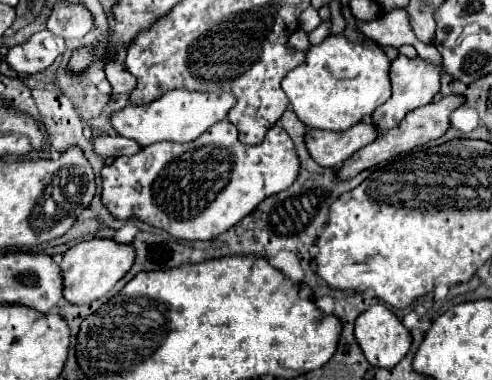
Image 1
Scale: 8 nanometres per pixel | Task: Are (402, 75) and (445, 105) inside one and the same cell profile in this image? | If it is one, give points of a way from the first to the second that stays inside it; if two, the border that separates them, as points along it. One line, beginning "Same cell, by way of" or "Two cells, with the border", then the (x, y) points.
Two cells, with the border (380, 132), (395, 128), (402, 122), (408, 112), (426, 106), (426, 104), (433, 102), (435, 97), (440, 95)

